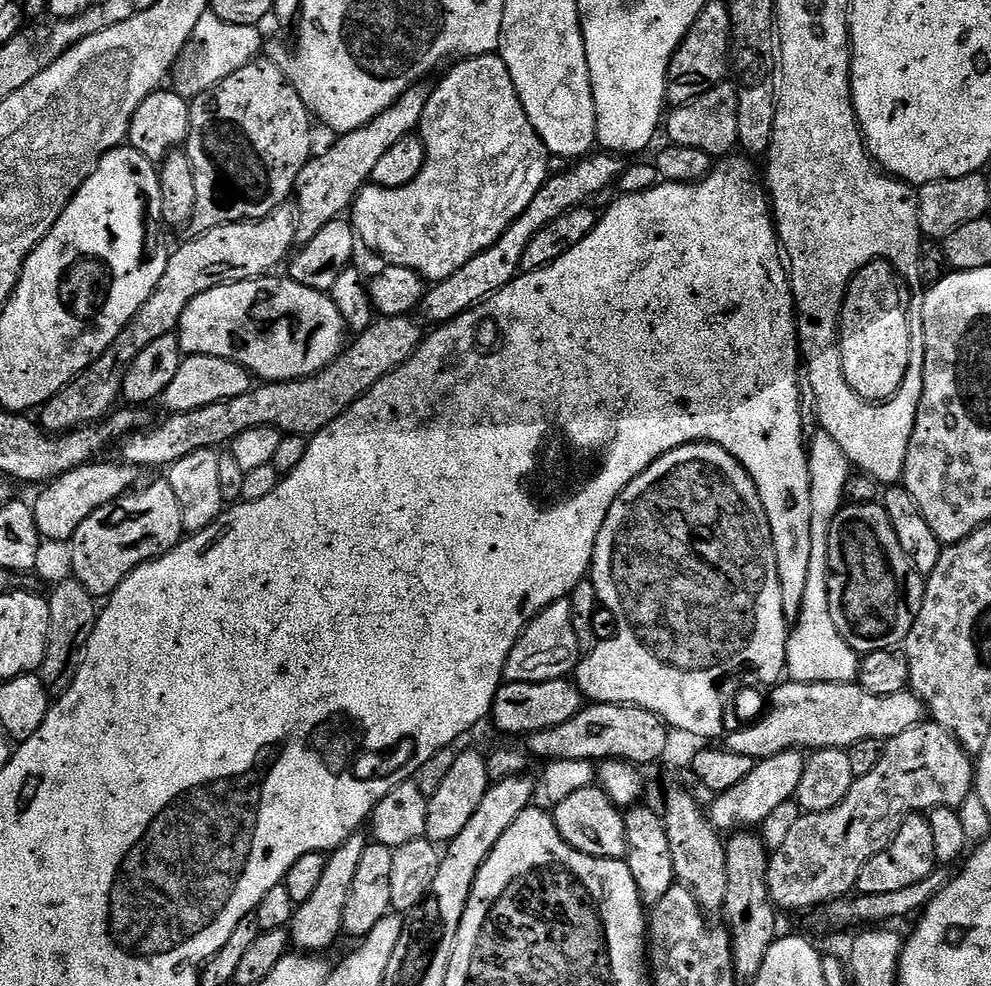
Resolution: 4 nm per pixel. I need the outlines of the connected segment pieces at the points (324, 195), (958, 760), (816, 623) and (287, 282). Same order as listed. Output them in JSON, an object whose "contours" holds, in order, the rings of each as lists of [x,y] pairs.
{"contours":[[[[413,86],[402,98],[378,114],[366,126],[343,133],[324,153],[313,155],[302,166],[302,174],[296,179],[294,207],[296,210],[296,244],[303,246],[326,226],[326,222],[343,217],[351,209],[356,195],[371,181],[374,166],[402,138],[413,135],[420,127],[420,119],[426,110],[430,95],[424,86]]],[[[921,722],[910,730],[887,741],[882,758],[874,770],[865,776],[857,776],[850,786],[850,794],[842,798],[838,806],[825,812],[805,811],[794,822],[786,843],[771,853],[768,861],[768,892],[777,909],[816,908],[840,900],[855,889],[858,874],[870,858],[877,856],[883,848],[890,846],[894,834],[914,814],[927,814],[934,808],[959,809],[974,792],[974,760],[964,751],[942,725]]],[[[823,430],[816,433],[806,447],[810,470],[810,571],[800,616],[788,634],[786,676],[789,681],[797,680],[803,684],[851,684],[860,675],[861,657],[848,645],[846,638],[838,634],[838,626],[834,626],[828,589],[830,526],[846,504],[850,465],[846,454],[842,454],[842,446]]],[[[269,274],[258,280],[234,282],[206,290],[206,294],[198,294],[198,298],[186,306],[180,319],[178,335],[181,353],[184,356],[226,358],[264,382],[301,380],[307,376],[317,376],[326,366],[330,366],[346,344],[344,319],[342,314],[338,314],[338,306],[334,306],[331,295],[310,290],[310,286],[302,286],[290,278],[279,280],[278,277]]]]}

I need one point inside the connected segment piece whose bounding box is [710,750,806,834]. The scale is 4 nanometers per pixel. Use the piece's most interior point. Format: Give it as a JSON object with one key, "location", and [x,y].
{"location":[774,780]}

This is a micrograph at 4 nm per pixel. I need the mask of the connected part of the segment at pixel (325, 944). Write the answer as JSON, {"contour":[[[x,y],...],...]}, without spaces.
{"contour":[[[358,831],[350,838],[346,838],[346,842],[342,842],[327,853],[326,870],[322,874],[322,879],[318,881],[318,887],[292,915],[290,940],[295,947],[296,944],[300,947],[297,949],[308,954],[320,954],[325,951],[323,948],[334,947],[336,939],[342,936],[344,932],[342,914],[346,914],[346,898],[350,898],[350,885],[354,883],[354,874],[369,842],[369,837],[364,832]]]}

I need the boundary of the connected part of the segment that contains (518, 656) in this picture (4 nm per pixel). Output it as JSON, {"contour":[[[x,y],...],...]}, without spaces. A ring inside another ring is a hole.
{"contour":[[[571,599],[555,600],[546,606],[520,633],[514,650],[504,667],[507,682],[550,682],[571,677],[580,663],[582,653],[578,634],[574,634],[574,614]]]}

